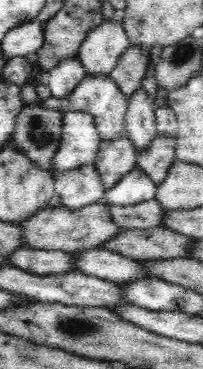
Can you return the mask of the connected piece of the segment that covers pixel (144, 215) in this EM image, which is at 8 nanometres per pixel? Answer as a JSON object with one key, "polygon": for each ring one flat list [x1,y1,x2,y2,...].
{"polygon":[[154,198,152,200,145,200,131,205,114,205,108,203,109,213,111,219,120,227,124,229,138,228,160,228,165,227,162,223,162,208,163,206]]}

